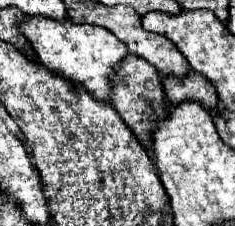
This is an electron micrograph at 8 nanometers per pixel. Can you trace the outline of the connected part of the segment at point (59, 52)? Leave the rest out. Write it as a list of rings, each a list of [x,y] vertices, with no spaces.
[[[25,16],[21,22],[21,32],[31,42],[39,62],[45,68],[85,86],[93,98],[111,102],[111,74],[127,54],[127,48],[107,28],[95,24],[75,24],[71,18],[53,20],[45,16]]]

